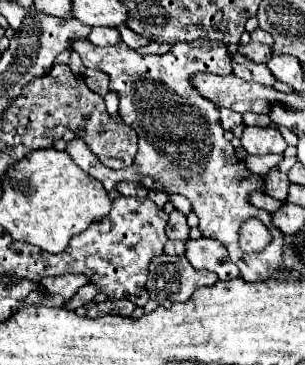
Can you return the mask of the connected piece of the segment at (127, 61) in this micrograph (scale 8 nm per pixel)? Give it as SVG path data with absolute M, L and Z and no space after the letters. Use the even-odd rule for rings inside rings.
M195 39L193 43L175 43L165 55L139 55L123 41L115 47L95 47L91 41L75 41L71 49L81 55L85 67L95 67L109 75L109 89L119 95L119 115L135 127L139 135L139 151L131 167L109 169L89 151L85 141L77 137L67 143L67 155L85 173L99 179L107 191L115 189L121 181L133 181L151 191L185 195L193 205L193 213L199 217L203 237L217 239L227 247L231 261L239 267L247 283L265 281L281 271L285 233L273 225L269 211L249 203L253 191L265 193L265 177L251 173L245 161L241 163L237 159L235 147L231 141L225 141L225 131L219 125L219 107L201 97L191 83L195 73L233 73L227 45ZM249 217L259 217L273 235L271 245L253 255L245 255L237 243L239 225Z

